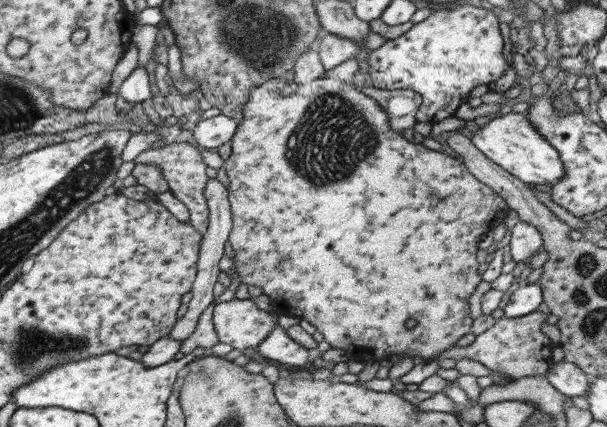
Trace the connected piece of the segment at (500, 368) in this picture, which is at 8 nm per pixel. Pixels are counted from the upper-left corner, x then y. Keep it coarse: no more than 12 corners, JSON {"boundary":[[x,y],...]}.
{"boundary":[[534,311],[496,319],[464,348],[467,358],[510,380],[545,375],[553,348]]}

